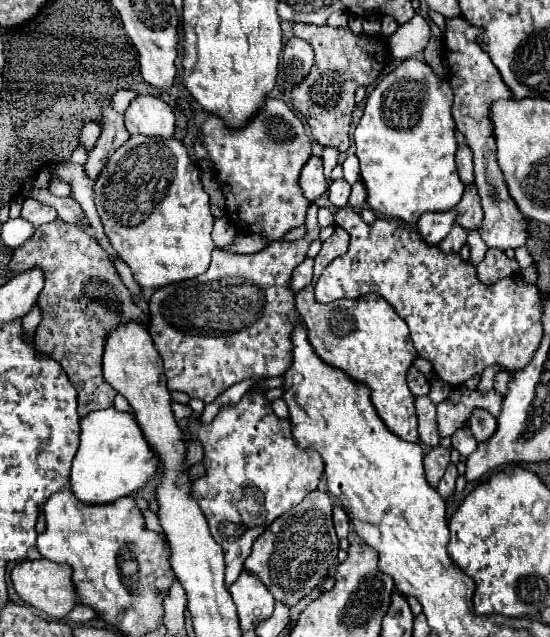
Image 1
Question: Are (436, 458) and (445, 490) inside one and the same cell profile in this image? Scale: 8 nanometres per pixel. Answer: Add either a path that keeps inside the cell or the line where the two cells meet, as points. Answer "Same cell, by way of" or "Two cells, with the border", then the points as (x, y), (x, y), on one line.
Two cells, with the border (436, 488), (439, 484), (439, 481), (443, 478), (446, 468), (449, 466), (450, 462)

